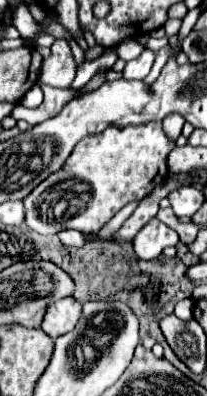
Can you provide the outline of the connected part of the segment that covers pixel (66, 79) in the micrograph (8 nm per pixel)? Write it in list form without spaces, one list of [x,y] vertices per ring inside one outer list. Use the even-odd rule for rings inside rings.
[[[55,41],[51,47],[51,55],[41,63],[37,83],[67,89],[73,79],[75,79],[75,63],[73,61],[69,61],[69,63],[59,61],[59,41]]]

